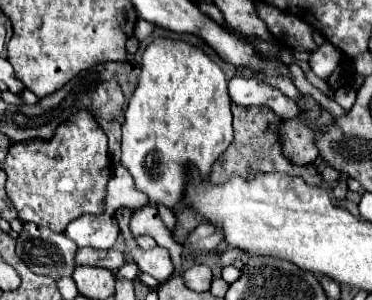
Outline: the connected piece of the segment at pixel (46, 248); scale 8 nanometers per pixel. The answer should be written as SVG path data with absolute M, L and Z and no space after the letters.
M25 223L23 231L17 239L17 255L23 259L23 263L37 275L61 279L71 277L75 271L75 253L77 245L65 235L65 233L53 233L47 227L39 227L35 223Z

